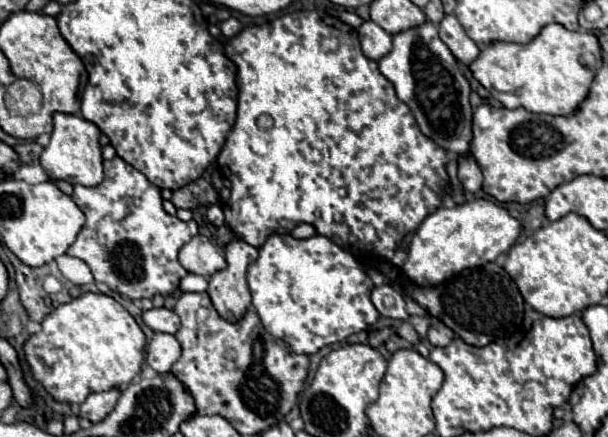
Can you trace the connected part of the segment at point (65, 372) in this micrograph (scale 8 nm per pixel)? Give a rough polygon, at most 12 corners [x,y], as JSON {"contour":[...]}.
{"contour":[[86,292],[24,342],[56,402],[140,374],[146,338],[128,310]]}

